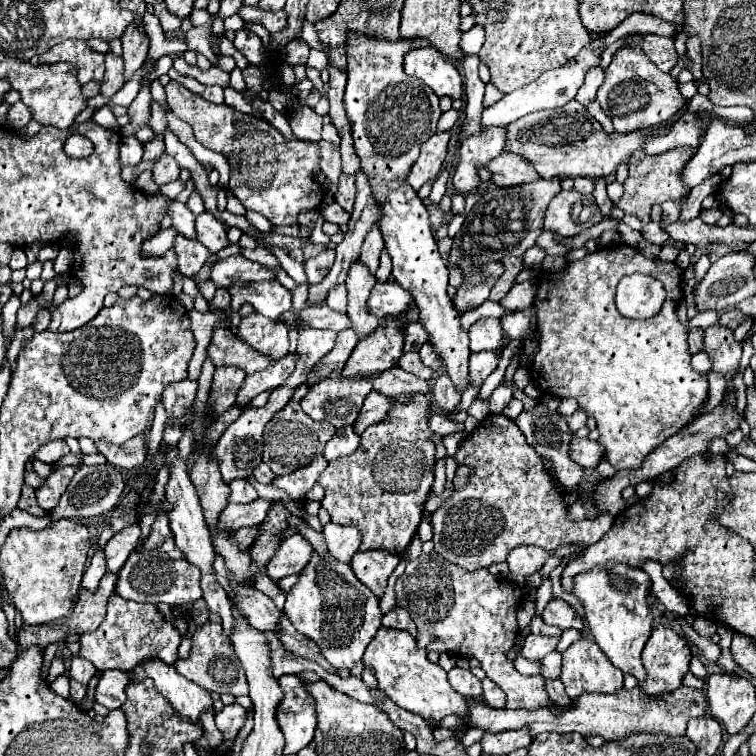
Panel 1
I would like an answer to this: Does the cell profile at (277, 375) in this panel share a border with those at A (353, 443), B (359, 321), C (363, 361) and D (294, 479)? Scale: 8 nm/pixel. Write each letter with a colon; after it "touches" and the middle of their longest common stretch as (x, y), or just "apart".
A: apart
B: apart
C: apart
D: apart

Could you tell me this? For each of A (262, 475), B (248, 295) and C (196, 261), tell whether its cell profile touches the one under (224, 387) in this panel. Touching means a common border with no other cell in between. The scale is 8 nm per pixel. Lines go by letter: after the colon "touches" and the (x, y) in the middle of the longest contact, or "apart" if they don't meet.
A: apart
B: apart
C: apart

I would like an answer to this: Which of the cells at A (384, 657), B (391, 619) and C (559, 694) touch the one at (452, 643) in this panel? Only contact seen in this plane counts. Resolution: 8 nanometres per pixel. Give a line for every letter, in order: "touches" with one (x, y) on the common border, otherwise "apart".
A: touches (418, 646)
B: touches (411, 618)
C: touches (548, 694)

